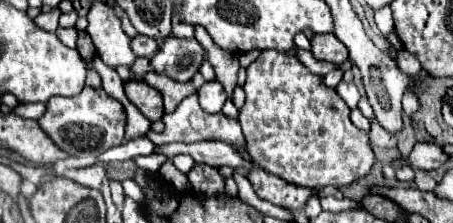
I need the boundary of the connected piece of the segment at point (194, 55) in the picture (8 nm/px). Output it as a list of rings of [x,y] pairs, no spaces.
[[[169,36],[151,58],[151,66],[159,74],[167,74],[177,82],[189,82],[201,68],[207,52],[195,38]]]

